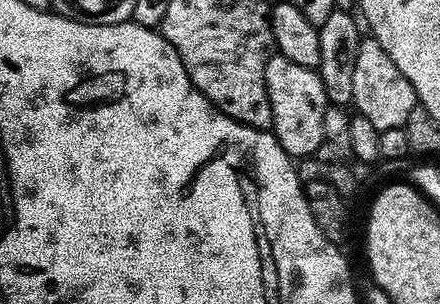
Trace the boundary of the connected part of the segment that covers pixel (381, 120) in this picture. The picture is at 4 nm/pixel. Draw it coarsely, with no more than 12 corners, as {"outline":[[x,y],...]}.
{"outline":[[364,36],[353,105],[373,127],[402,129],[417,104],[397,63]]}

